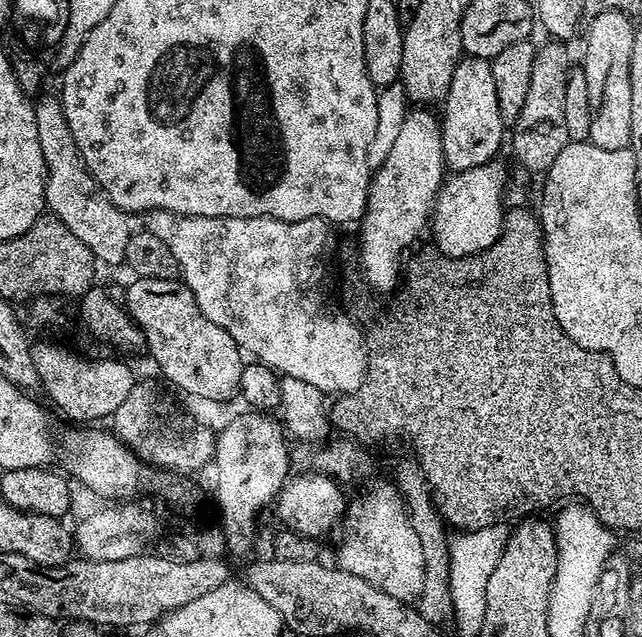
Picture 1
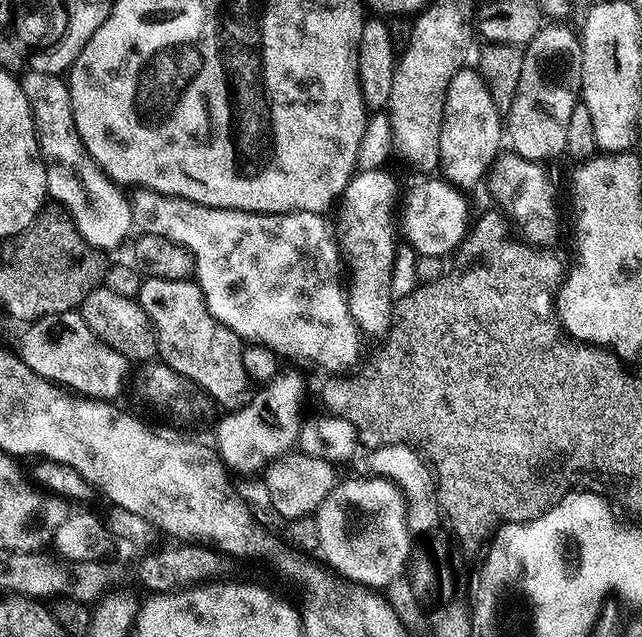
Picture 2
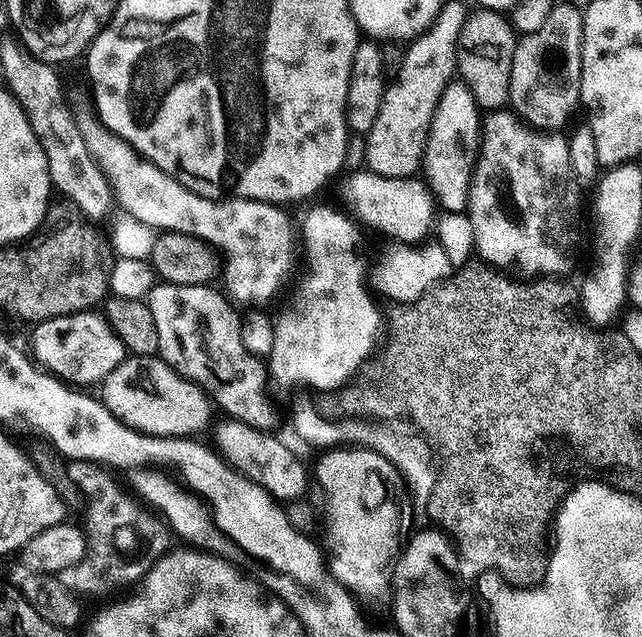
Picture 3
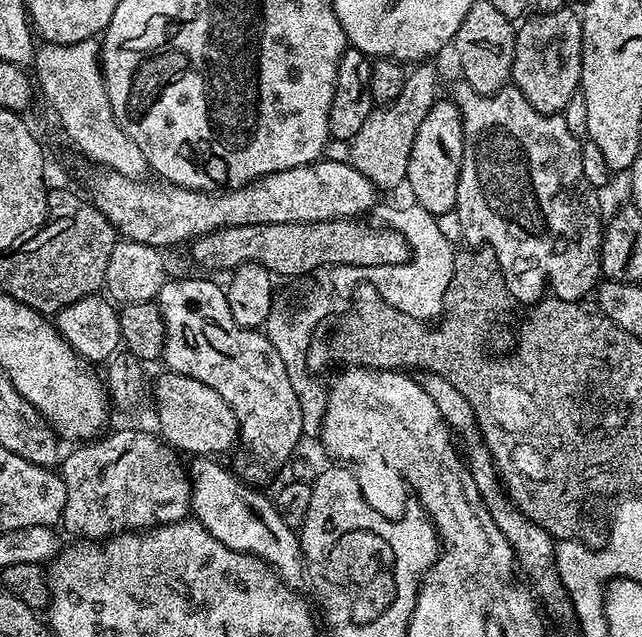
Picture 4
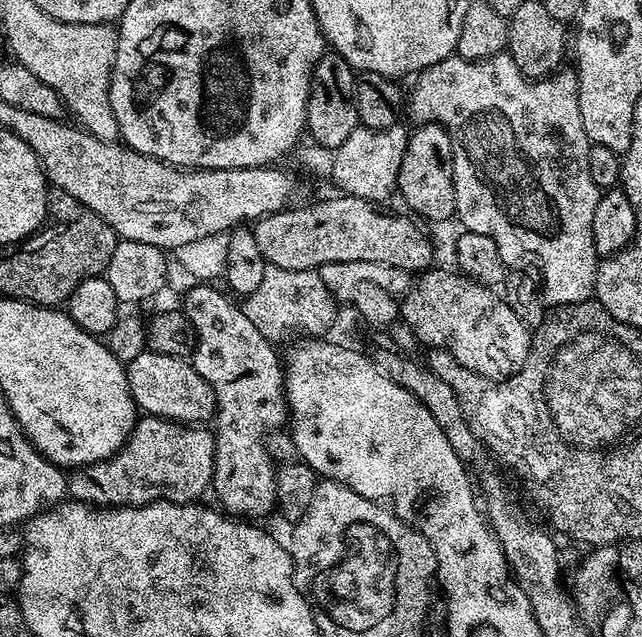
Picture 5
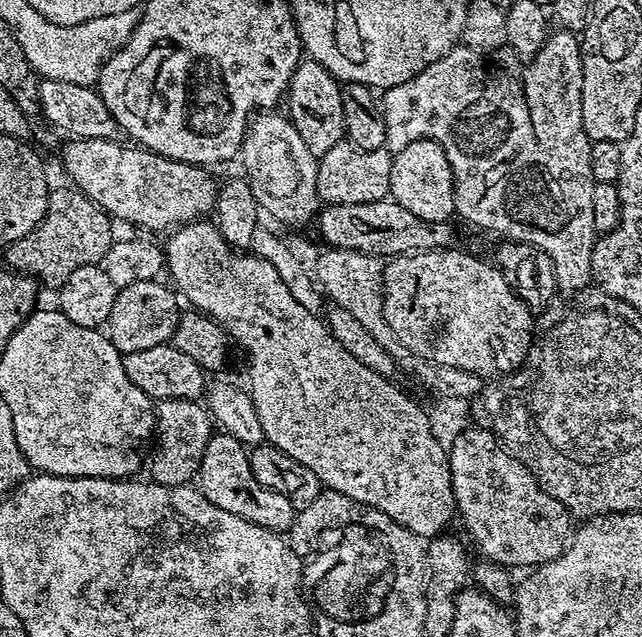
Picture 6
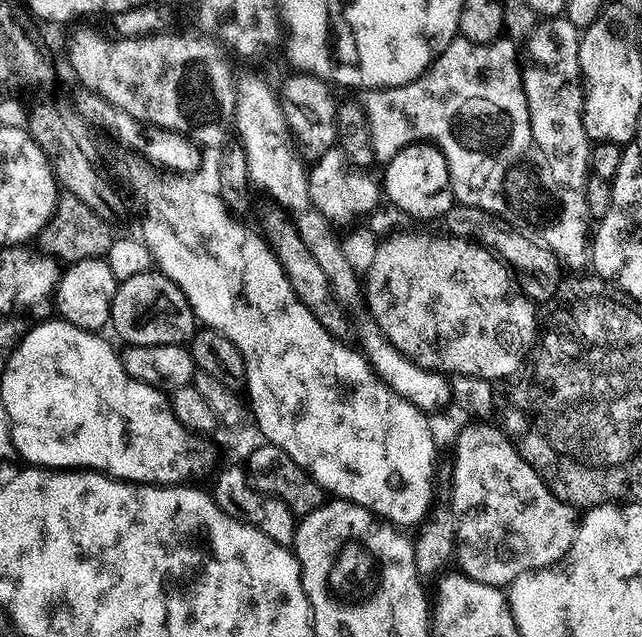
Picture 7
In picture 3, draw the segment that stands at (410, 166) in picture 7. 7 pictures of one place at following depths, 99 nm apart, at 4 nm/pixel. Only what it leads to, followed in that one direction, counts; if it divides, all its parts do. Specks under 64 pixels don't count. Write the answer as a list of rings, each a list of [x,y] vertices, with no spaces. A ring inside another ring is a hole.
[[[453,82],[442,90],[442,98],[438,98],[438,110],[434,110],[434,118],[430,122],[430,130],[424,147],[424,163],[422,179],[428,185],[428,191],[437,205],[444,212],[464,212],[468,207],[468,191],[472,185],[472,171],[476,165],[476,153],[480,151],[480,129],[482,127],[482,110],[476,105],[474,94],[462,82]]]

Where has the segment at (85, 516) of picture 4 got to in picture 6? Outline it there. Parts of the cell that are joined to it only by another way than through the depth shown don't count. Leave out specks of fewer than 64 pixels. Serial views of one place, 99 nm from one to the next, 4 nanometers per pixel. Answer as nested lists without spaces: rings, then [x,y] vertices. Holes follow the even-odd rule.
[[[170,398],[169,400],[157,400],[157,401],[155,401],[155,404],[154,404],[154,415],[156,418],[155,435],[158,437],[158,444],[159,444],[159,440],[160,440],[160,449],[157,450],[156,457],[154,457],[155,456],[155,452],[154,452],[154,455],[151,457],[151,460],[150,460],[150,468],[151,468],[151,464],[152,464],[151,479],[153,481],[155,481],[155,483],[157,483],[157,484],[166,485],[166,487],[168,487],[168,488],[178,488],[178,487],[187,485],[189,483],[189,481],[191,481],[188,479],[190,479],[191,476],[193,479],[193,477],[195,477],[197,475],[197,473],[199,473],[199,471],[200,471],[200,457],[202,456],[203,452],[206,450],[207,443],[210,442],[212,436],[214,435],[213,419],[209,415],[209,411],[207,409],[207,407],[205,407],[205,405],[203,403],[201,403],[201,401],[199,399],[183,400],[182,398]]]

